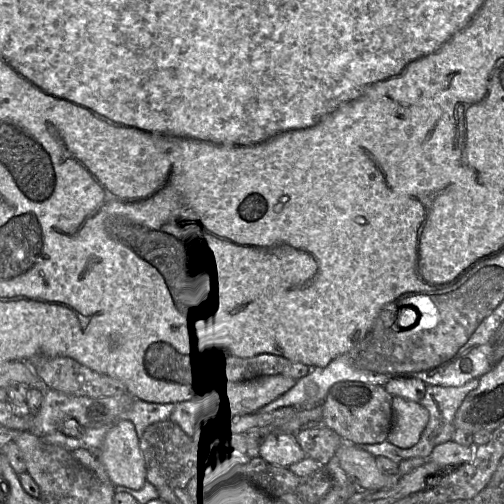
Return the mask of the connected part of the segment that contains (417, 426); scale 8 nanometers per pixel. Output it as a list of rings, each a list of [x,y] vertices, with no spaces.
[[[393,396],[394,424],[387,440],[400,448],[411,448],[420,439],[429,421],[429,412],[418,402]]]

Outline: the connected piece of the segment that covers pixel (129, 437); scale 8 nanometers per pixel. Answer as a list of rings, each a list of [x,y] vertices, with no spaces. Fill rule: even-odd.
[[[131,421],[114,423],[104,436],[97,454],[115,486],[138,490],[148,481],[140,439]]]

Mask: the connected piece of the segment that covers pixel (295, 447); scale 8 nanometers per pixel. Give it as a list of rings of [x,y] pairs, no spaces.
[[[273,432],[266,436],[257,455],[267,462],[288,468],[306,457],[296,435],[284,432]]]

